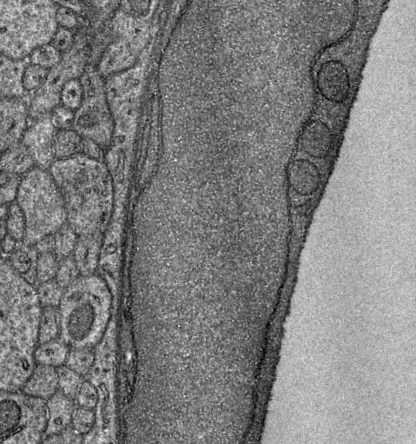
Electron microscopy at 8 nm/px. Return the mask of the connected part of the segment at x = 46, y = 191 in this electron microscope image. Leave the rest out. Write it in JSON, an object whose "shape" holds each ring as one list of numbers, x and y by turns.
{"shape":[[33,166,22,177,18,187,16,202,25,217,25,232,20,246,33,247,47,235,55,234,67,222,67,211,61,191,49,170]]}

